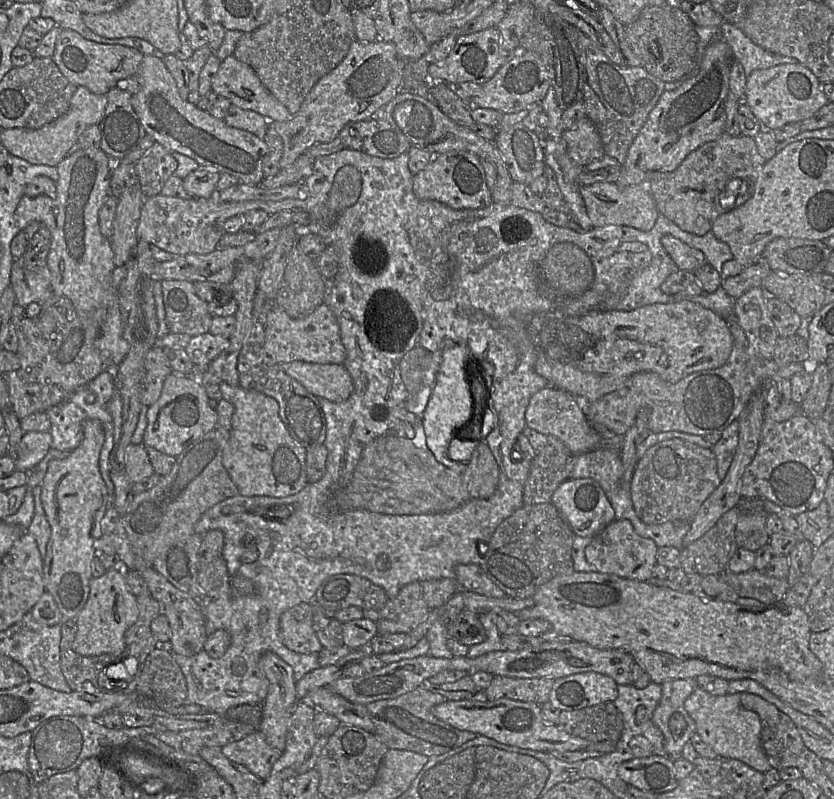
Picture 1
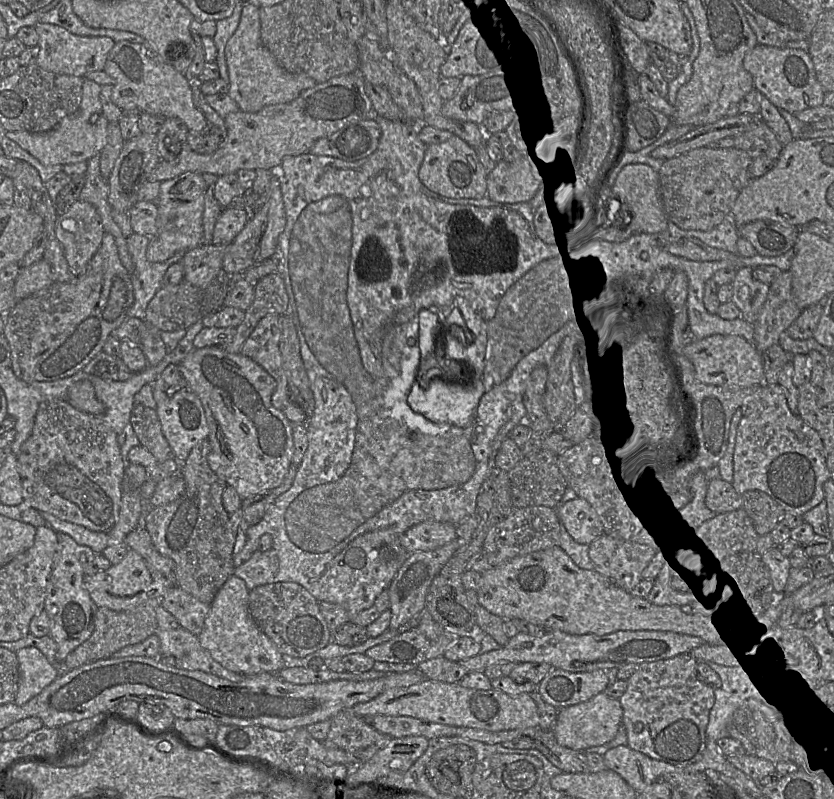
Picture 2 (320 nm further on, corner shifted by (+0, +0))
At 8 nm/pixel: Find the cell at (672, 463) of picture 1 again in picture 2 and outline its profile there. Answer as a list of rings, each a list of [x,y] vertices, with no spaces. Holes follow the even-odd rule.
[[[713,479],[708,483],[705,505],[715,516],[742,508],[742,496],[731,483],[722,479]]]

